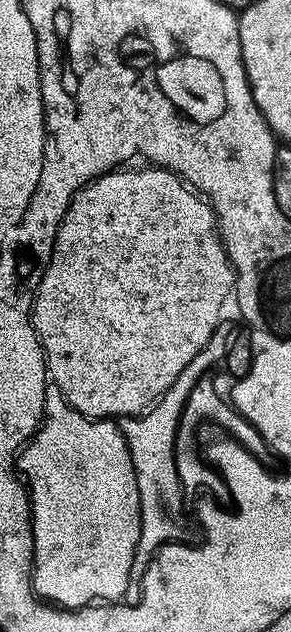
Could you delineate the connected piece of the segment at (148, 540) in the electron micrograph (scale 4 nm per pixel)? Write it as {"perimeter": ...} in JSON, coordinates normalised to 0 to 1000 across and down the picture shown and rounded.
{"perimeter":[[[797,509],[759,513],[735,532],[722,532],[708,551],[694,551],[694,557],[680,557],[680,563],[667,563],[667,570],[639,576],[625,595],[612,595],[612,601],[598,601],[598,608],[584,608],[584,614],[570,614],[550,631],[522,638],[491,655],[409,663],[405,672],[426,687],[467,742],[467,755],[478,758],[481,785],[481,854],[423,945],[436,957],[457,959],[481,953],[536,872],[553,869],[560,861],[577,861],[564,858],[591,861],[622,850],[625,840],[619,842],[619,832],[591,815],[591,794],[577,790],[588,782],[615,783],[625,775],[615,747],[605,744],[605,696],[619,685],[619,661],[629,658],[643,630],[687,598],[704,597],[725,579],[749,578],[794,557],[797,546],[811,541],[804,517]]]}

